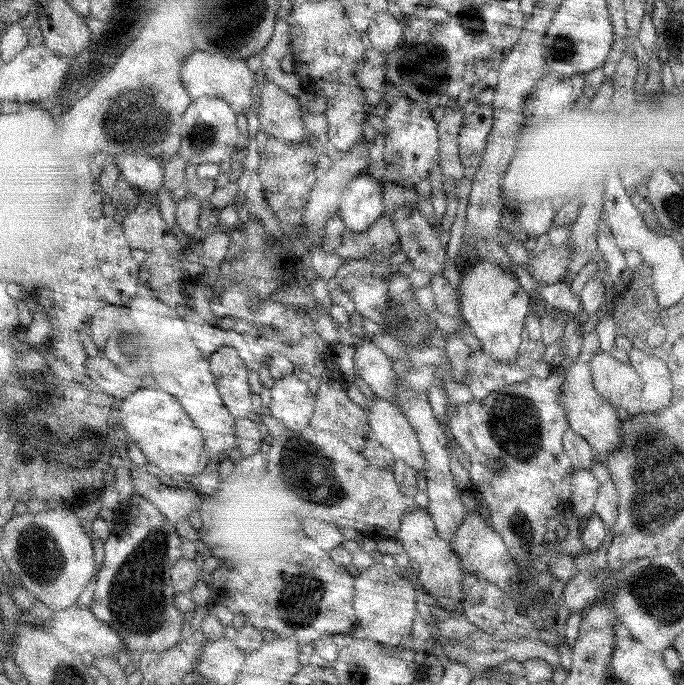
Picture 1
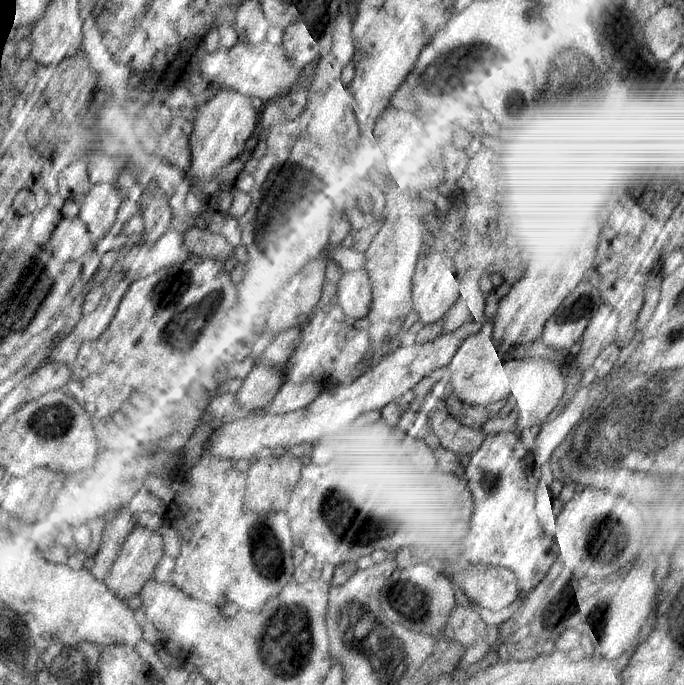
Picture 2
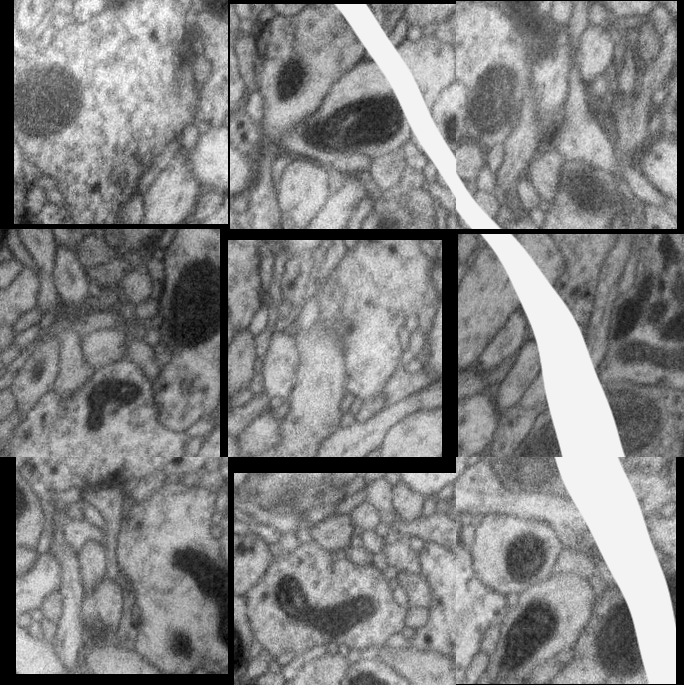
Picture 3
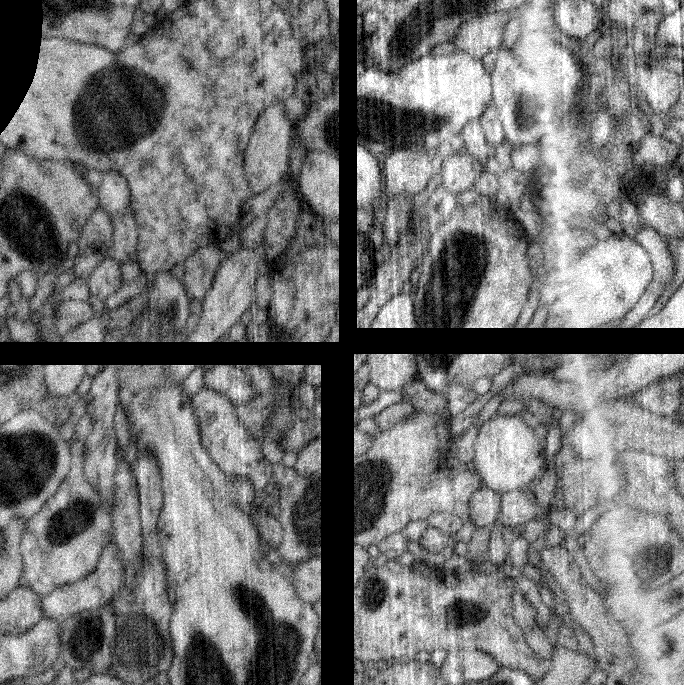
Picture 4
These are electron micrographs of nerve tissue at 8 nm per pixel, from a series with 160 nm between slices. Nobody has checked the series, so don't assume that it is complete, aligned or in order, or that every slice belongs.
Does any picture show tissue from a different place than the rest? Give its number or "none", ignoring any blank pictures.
none

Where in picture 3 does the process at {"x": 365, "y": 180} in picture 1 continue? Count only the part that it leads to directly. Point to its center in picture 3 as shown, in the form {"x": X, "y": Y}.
{"x": 302, "y": 191}

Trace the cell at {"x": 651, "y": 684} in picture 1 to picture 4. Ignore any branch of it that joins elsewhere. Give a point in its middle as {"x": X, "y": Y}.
{"x": 91, "y": 593}

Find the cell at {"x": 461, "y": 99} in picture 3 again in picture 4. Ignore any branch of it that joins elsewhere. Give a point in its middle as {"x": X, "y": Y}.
{"x": 526, "y": 106}

